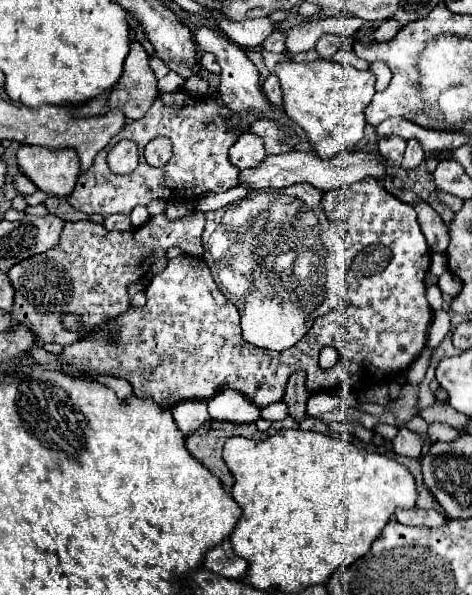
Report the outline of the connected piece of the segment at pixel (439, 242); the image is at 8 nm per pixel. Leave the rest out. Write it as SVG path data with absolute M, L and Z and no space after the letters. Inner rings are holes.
M413 195L409 203L417 211L417 221L421 225L421 231L427 239L429 249L433 253L443 253L449 243L449 235L447 235L447 227L443 223L443 219L437 215L437 211L431 205L427 205L425 201L419 201L417 195Z

